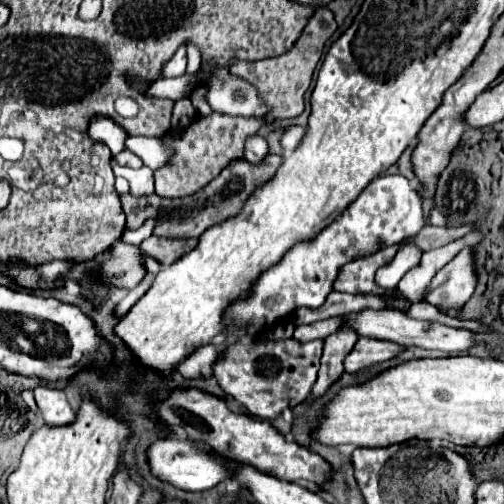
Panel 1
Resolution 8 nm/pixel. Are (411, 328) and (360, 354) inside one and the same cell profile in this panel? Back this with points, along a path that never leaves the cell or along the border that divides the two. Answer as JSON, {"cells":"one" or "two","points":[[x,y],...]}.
{"cells":"two","points":[[360,336],[392,341],[393,343],[398,343],[402,346]]}

